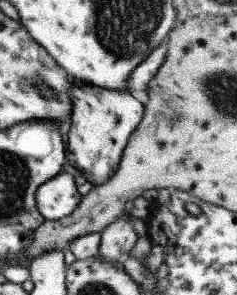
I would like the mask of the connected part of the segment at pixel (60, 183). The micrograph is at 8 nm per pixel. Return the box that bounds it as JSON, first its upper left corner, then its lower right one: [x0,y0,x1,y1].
[35,171,80,220]

